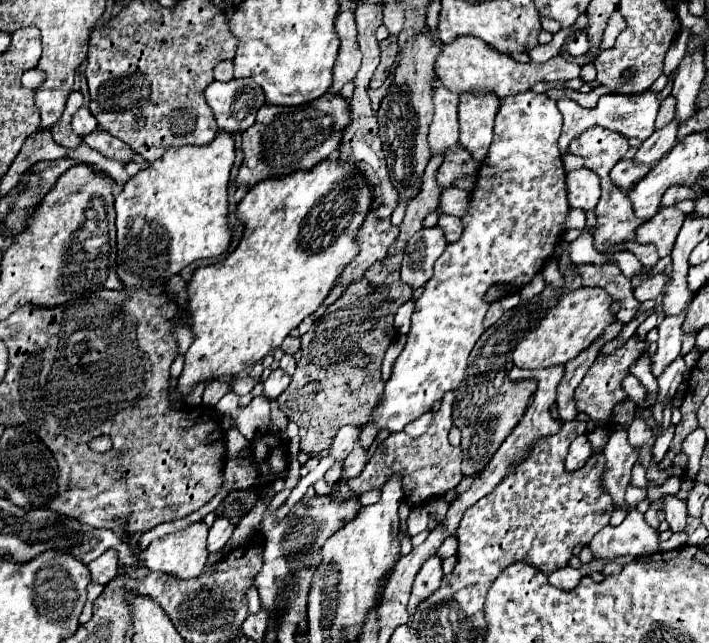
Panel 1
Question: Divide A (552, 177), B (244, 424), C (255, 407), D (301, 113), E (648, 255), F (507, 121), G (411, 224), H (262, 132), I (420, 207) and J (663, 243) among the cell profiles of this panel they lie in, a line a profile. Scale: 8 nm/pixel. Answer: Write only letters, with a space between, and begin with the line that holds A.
A F
B C
D H
E
G I
J

